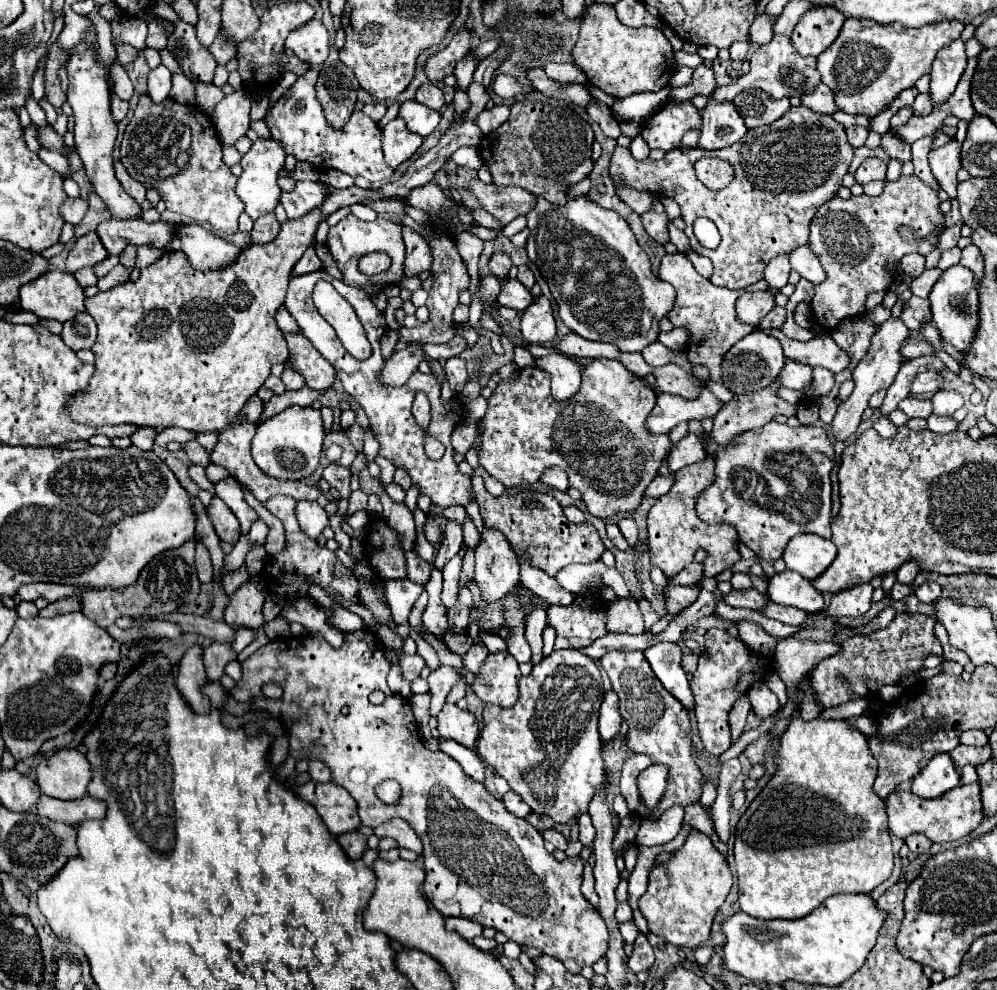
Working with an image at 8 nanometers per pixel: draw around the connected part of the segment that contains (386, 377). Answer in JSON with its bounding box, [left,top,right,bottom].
[380,344,424,386]

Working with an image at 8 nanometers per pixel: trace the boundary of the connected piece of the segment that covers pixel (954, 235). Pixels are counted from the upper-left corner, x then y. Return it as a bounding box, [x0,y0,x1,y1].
[939,221,964,253]

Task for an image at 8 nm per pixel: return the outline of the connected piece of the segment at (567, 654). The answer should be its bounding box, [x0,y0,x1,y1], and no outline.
[476,650,606,824]

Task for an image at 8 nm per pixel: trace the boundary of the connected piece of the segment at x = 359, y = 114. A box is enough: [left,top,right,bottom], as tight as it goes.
[264,68,394,182]

